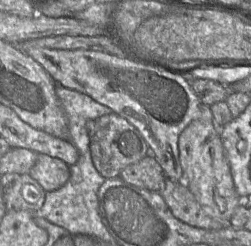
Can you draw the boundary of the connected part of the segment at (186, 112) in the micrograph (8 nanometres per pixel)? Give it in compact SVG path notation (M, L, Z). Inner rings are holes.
M30 48L27 55L38 62L57 84L86 94L96 102L107 106L113 113L125 118L142 135L149 146L148 154L162 167L167 178L183 182L179 159L178 139L181 132L194 120L214 122L209 106L204 105L192 90L189 79L151 66L140 64L125 57L92 50L59 50Z

